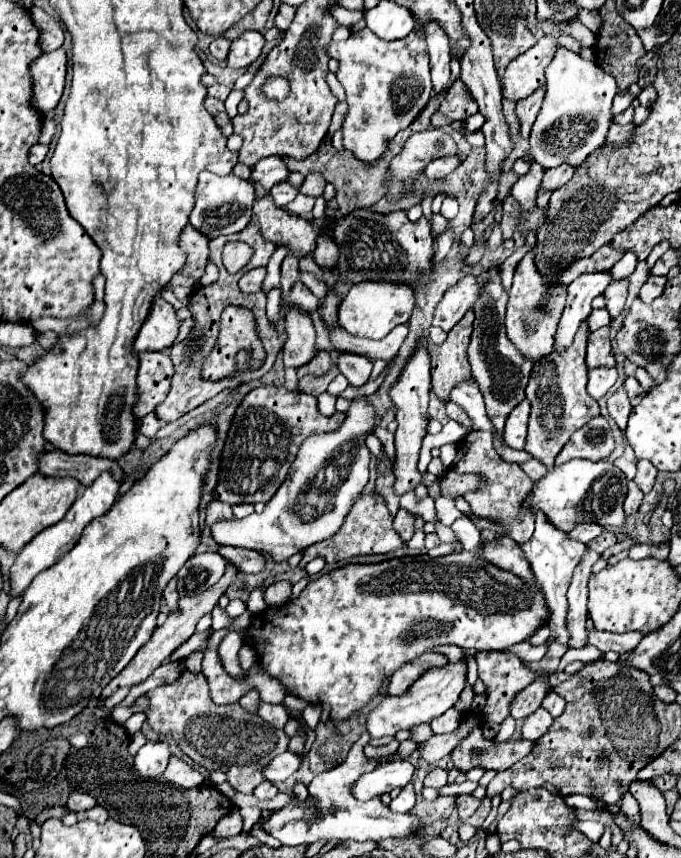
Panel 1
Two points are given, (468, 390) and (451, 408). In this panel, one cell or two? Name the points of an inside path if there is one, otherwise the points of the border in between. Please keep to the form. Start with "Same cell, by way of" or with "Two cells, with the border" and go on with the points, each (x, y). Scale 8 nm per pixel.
Two cells, with the border (449, 400), (466, 412), (470, 420), (474, 422), (473, 430)

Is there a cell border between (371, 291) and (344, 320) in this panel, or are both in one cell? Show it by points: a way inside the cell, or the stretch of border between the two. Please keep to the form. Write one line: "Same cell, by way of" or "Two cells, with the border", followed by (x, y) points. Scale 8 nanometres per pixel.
Same cell, by way of (351, 300)

